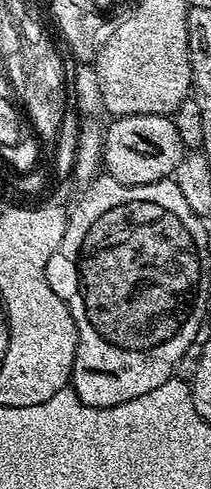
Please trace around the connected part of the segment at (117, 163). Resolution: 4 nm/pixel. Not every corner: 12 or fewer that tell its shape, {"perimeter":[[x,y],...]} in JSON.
{"perimeter":[[170,115],[114,117],[102,165],[143,185],[173,178],[184,146]]}

